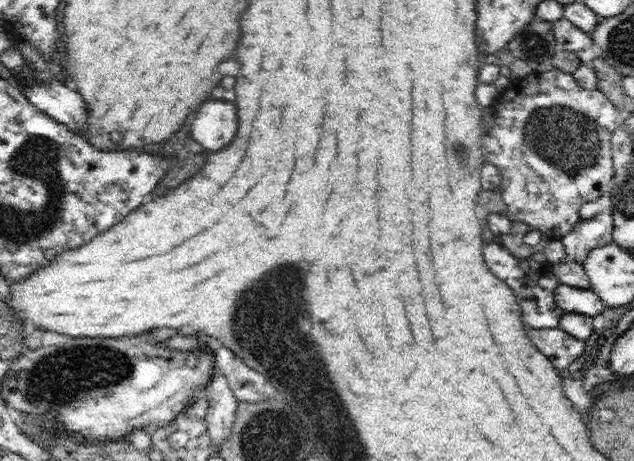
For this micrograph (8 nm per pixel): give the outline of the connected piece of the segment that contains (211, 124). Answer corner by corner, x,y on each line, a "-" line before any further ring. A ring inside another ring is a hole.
203,102
191,124
191,134
207,150
221,150
235,138
237,108
231,102

